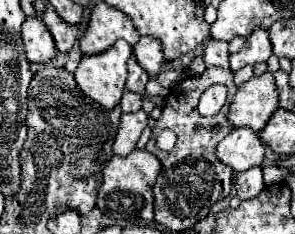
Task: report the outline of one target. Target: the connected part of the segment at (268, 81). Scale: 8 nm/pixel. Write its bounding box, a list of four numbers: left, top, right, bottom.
[227,71,279,131]

